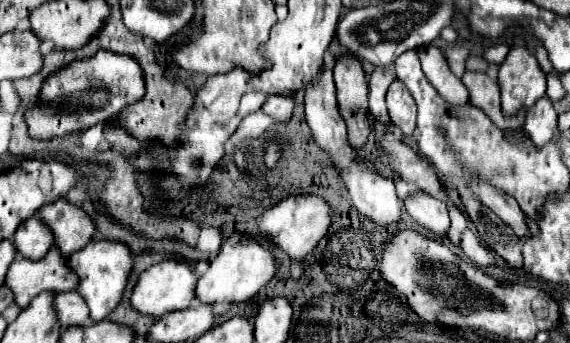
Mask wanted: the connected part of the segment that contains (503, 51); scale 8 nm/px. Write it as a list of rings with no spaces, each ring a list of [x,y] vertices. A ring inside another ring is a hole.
[[[496,43],[496,45],[492,45],[492,47],[488,47],[484,53],[482,53],[482,57],[488,61],[488,63],[496,63],[496,65],[500,65],[502,61],[504,61],[504,57],[508,55],[508,45],[506,43]]]

